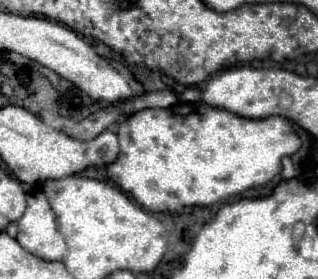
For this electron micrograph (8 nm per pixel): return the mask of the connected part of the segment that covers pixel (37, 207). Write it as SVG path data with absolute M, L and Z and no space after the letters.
M42 191L28 195L28 207L18 221L16 241L34 257L44 261L62 261L66 241L56 225L56 215Z

